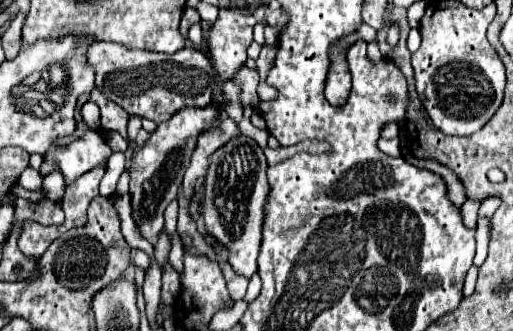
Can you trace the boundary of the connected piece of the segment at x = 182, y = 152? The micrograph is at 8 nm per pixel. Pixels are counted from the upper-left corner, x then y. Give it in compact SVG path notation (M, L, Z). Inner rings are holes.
M208 104L204 108L182 108L170 120L158 124L146 144L134 154L130 164L130 196L132 196L132 216L150 244L156 246L160 232L164 228L164 210L178 196L182 176L190 164L190 156L198 144L198 136L214 126L220 118L218 106Z

